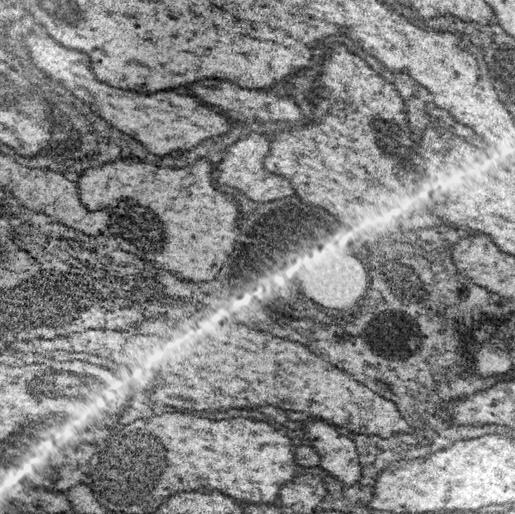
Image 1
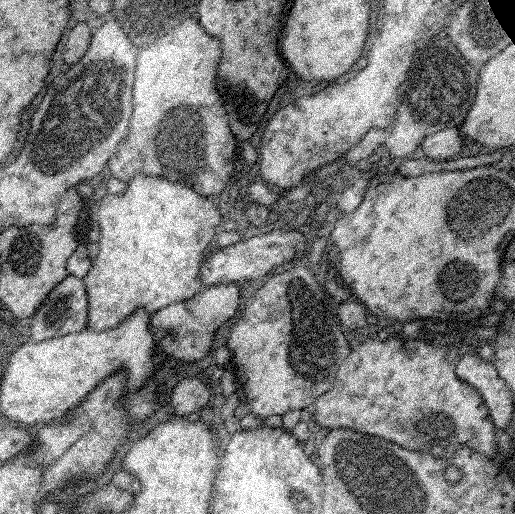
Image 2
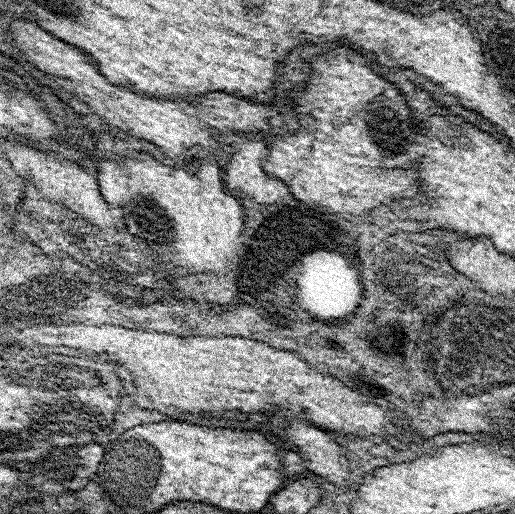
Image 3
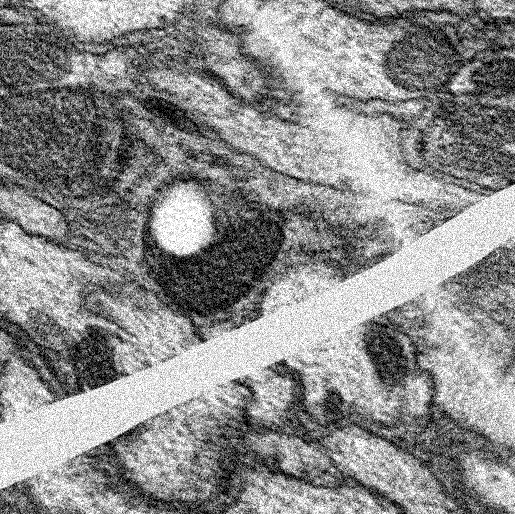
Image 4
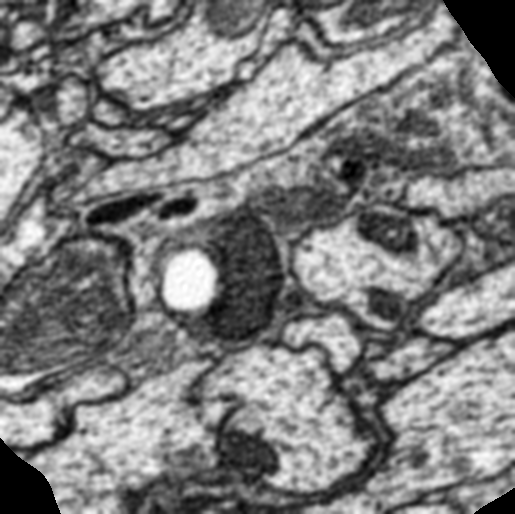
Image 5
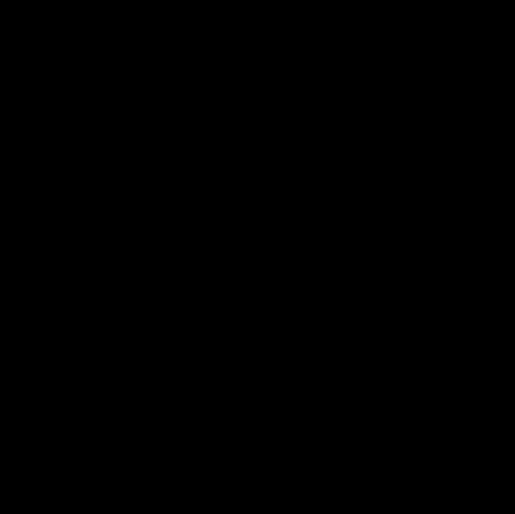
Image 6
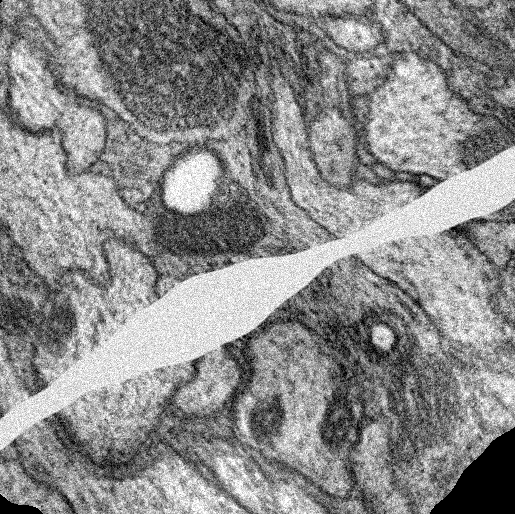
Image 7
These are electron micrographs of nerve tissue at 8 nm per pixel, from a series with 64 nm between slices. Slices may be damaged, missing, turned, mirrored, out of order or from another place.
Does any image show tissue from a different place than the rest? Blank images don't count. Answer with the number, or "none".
2

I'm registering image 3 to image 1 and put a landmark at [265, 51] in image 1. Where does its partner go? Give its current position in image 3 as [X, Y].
[268, 68]

